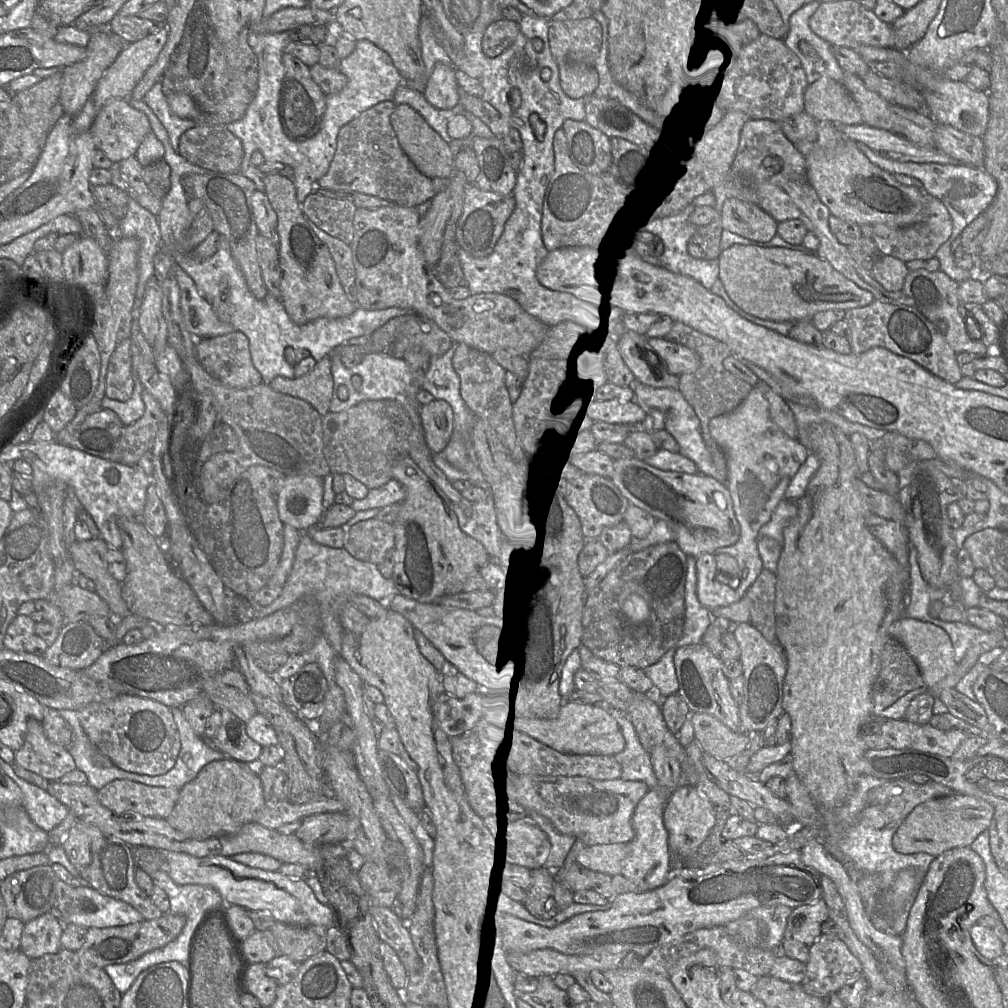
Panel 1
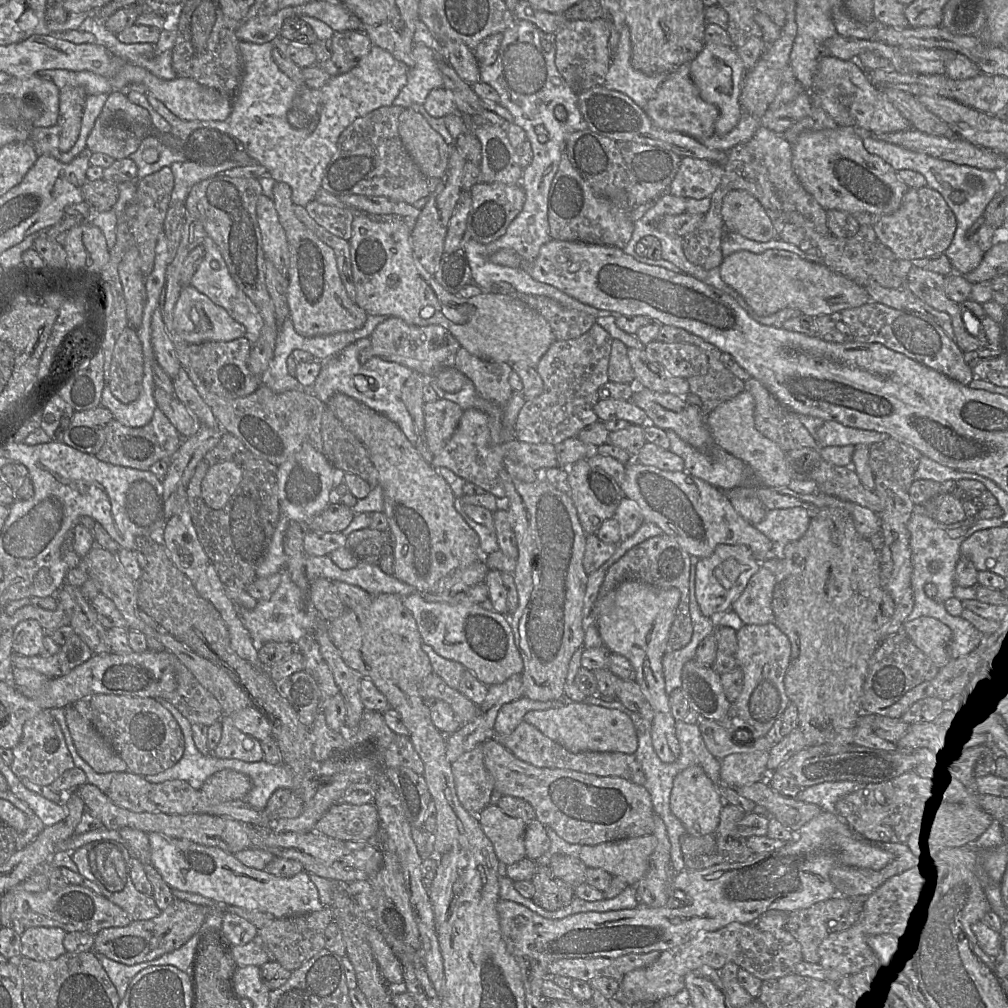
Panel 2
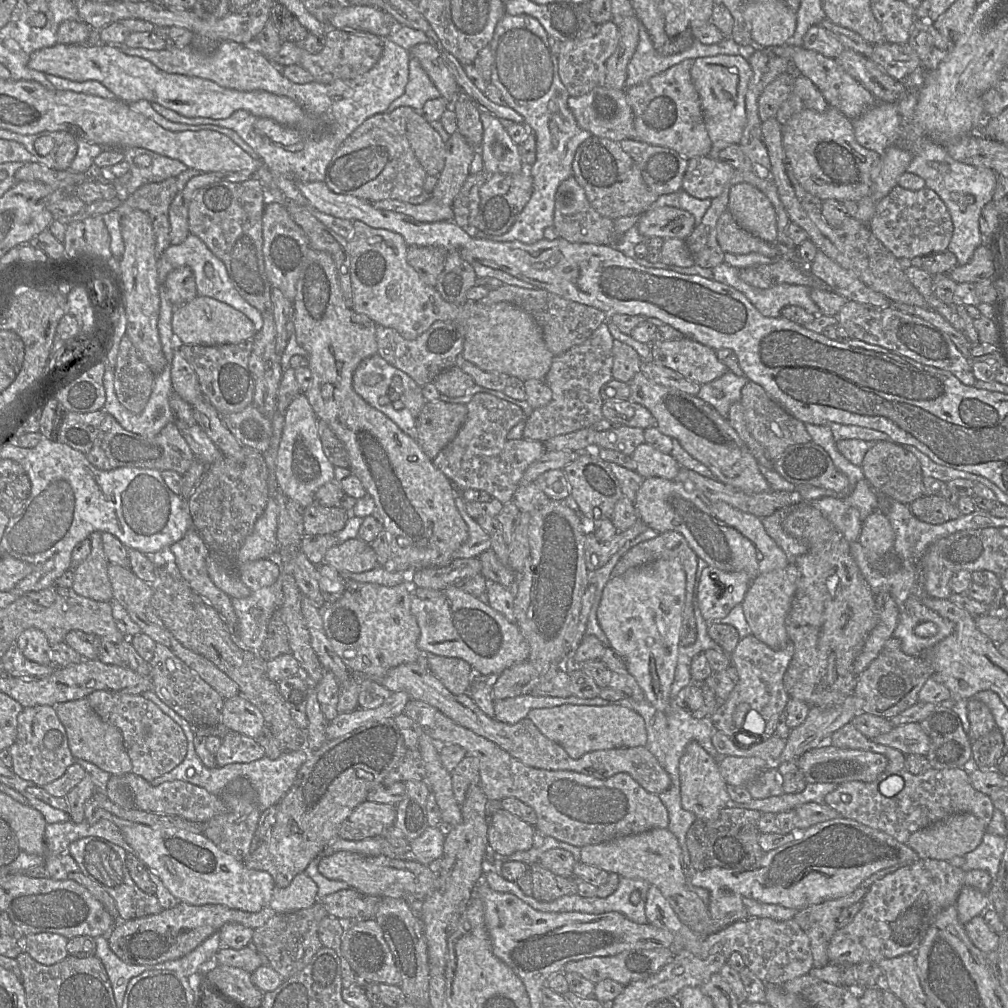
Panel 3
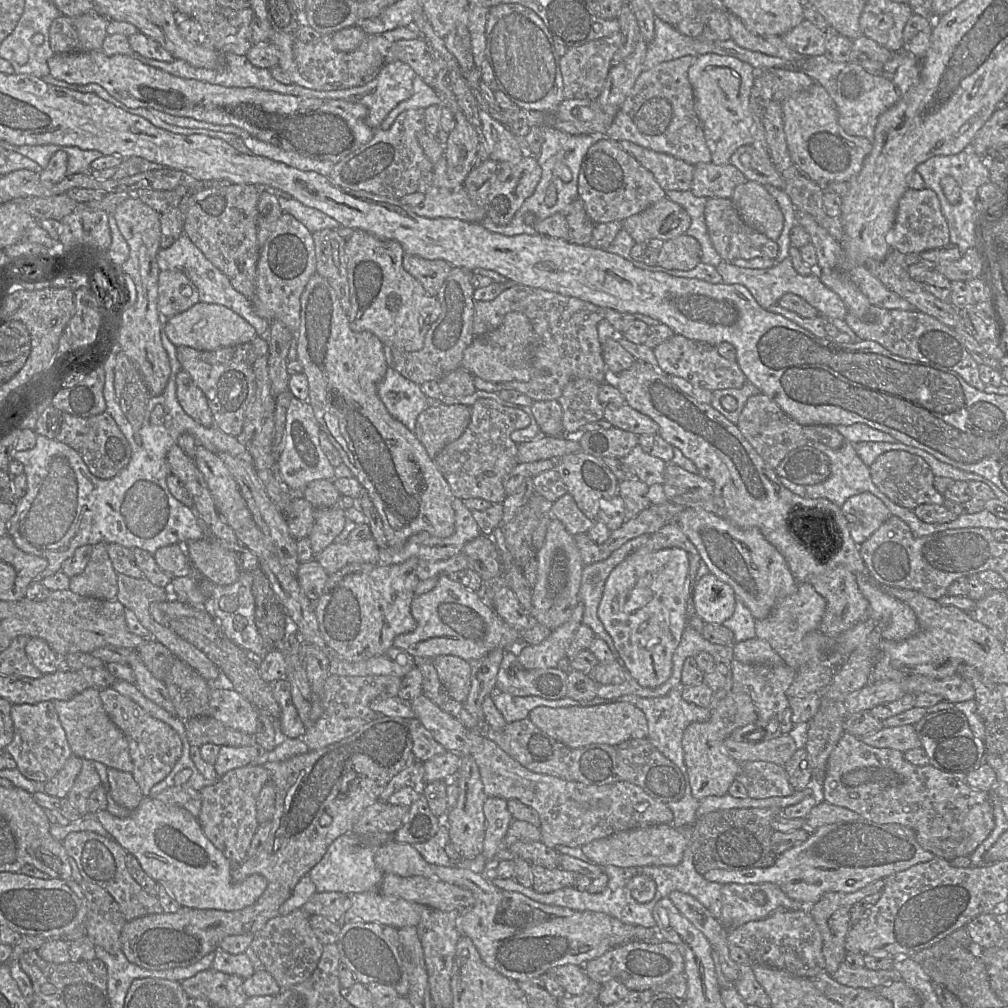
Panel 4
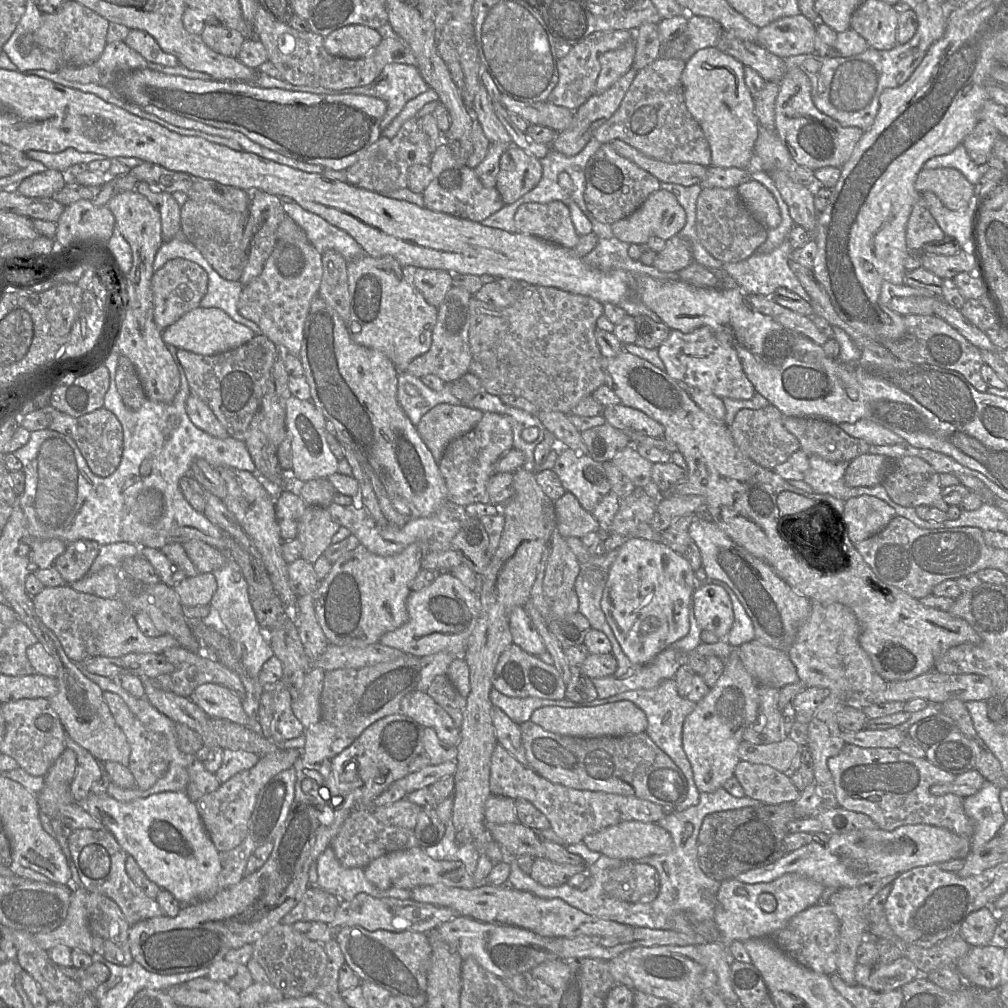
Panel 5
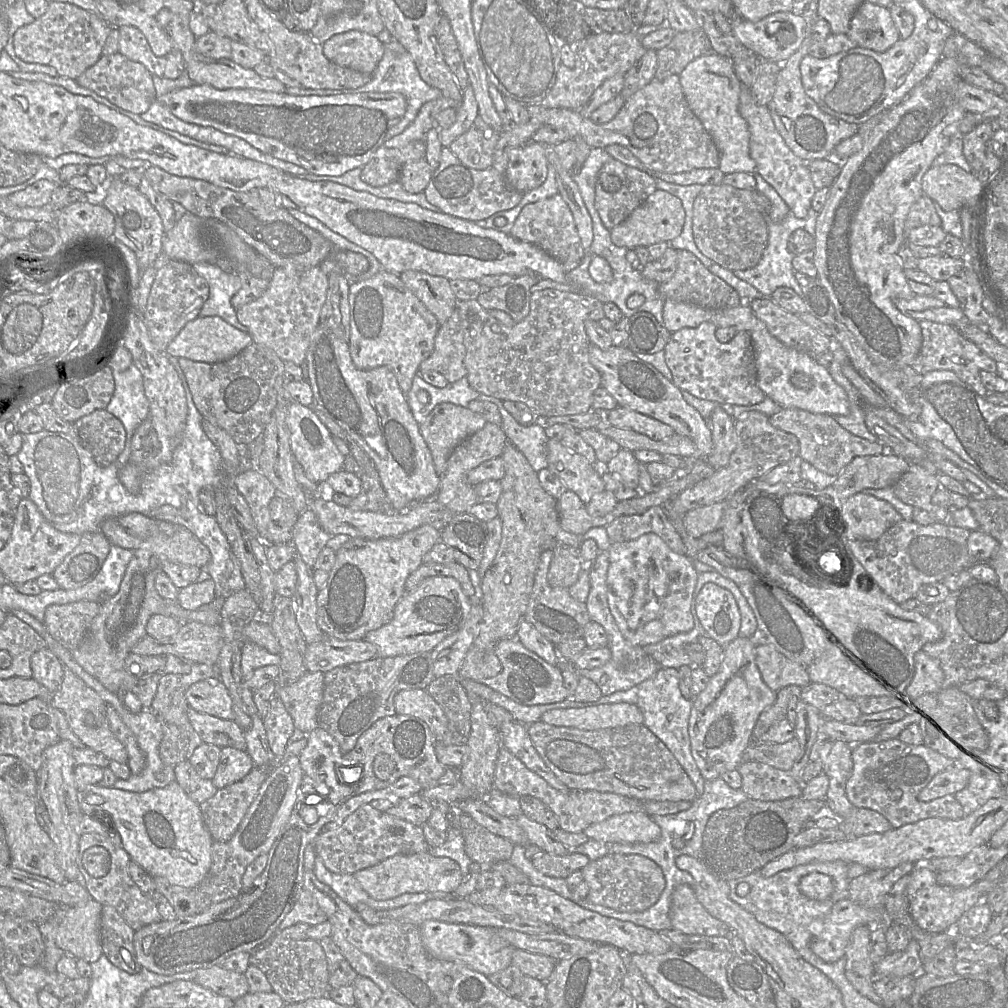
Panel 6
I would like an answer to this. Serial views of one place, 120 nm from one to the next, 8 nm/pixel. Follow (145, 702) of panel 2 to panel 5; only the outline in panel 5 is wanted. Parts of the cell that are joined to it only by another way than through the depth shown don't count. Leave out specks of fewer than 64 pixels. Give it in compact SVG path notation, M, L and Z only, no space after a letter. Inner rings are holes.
M104 691L103 698L117 725L122 729L129 742L130 760L128 768L134 776L136 787L141 790L151 788L159 779L164 777L169 767L170 755L167 750L167 739L159 733L147 729L117 693Z

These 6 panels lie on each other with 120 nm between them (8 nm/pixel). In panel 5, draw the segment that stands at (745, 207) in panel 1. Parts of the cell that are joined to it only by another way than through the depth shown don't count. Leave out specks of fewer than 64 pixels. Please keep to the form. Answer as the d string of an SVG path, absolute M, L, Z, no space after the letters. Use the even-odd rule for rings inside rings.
M751 179L737 186L736 190L754 219L767 230L780 224L781 215L777 202L761 183Z

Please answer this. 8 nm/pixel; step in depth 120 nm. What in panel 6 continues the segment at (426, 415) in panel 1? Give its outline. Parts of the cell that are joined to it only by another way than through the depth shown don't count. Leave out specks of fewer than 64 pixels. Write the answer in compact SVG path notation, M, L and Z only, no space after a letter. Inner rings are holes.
M442 402L419 424L435 466L441 476L453 450L465 439L481 430L486 424L484 417L467 407Z

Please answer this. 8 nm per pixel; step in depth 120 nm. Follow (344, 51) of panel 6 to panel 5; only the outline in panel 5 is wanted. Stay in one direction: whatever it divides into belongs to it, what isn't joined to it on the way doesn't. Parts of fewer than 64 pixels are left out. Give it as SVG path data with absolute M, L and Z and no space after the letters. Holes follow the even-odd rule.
M355 24L344 26L329 34L324 39L324 47L333 56L359 59L377 47L381 40L378 30Z

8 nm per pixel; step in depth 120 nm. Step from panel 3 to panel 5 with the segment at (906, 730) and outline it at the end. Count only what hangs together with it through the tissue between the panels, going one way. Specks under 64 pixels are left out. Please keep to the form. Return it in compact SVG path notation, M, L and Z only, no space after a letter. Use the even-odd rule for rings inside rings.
M899 727L884 730L862 729L860 731L843 731L841 737L845 744L862 748L897 748L906 737Z

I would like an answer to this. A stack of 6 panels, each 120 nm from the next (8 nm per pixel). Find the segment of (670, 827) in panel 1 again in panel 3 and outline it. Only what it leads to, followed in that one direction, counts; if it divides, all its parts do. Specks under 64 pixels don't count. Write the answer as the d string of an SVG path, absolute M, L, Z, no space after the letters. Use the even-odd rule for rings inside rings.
M696 741L690 742L679 763L680 795L683 809L695 814L697 819L713 820L728 805L730 797L727 793L727 783L719 771L719 761L716 761Z

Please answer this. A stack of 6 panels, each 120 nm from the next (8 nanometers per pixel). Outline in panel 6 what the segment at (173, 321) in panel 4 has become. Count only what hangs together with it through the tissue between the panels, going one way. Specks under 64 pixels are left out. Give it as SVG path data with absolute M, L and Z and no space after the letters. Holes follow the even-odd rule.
M218 316L197 317L188 322L169 343L165 354L176 358L186 358L196 362L218 363L226 361L253 343L251 336L242 332Z

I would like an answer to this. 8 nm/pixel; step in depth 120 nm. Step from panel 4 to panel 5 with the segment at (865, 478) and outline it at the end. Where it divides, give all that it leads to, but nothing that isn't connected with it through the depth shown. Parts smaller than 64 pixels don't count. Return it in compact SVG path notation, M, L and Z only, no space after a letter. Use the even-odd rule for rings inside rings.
M810 455L810 466L804 482L811 486L812 492L830 494L846 501L852 497L870 495L887 502L890 498L882 484L872 487L849 487L845 484L844 473L850 462L831 462L817 455Z

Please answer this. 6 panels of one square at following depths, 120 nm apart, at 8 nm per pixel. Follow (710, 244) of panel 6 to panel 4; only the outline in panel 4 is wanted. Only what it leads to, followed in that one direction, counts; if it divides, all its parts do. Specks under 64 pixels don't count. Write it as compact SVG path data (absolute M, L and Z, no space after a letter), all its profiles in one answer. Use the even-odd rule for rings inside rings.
M708 198L704 215L712 245L723 261L757 257L774 259L778 255L776 241L769 239L764 234L748 226L741 219L731 199Z

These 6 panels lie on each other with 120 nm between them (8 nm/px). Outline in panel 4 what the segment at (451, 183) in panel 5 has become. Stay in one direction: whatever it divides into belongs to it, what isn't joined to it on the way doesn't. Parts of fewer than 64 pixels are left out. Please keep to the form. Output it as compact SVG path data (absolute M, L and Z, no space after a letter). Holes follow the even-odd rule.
M444 155L434 164L434 179L424 201L410 209L416 215L435 218L455 218L470 223L481 223L486 217L485 207L476 205L463 187L452 188L447 177Z

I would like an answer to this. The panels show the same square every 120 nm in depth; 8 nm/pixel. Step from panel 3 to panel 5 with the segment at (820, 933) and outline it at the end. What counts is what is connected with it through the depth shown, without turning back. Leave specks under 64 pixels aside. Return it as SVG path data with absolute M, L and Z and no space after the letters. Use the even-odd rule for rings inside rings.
M898 875L887 876L875 882L852 888L841 888L828 899L828 904L839 919L839 935L837 943L837 971L836 973L848 985L856 985L855 967L857 963L857 950L865 940L867 920L865 908L871 899L885 886L891 884Z

